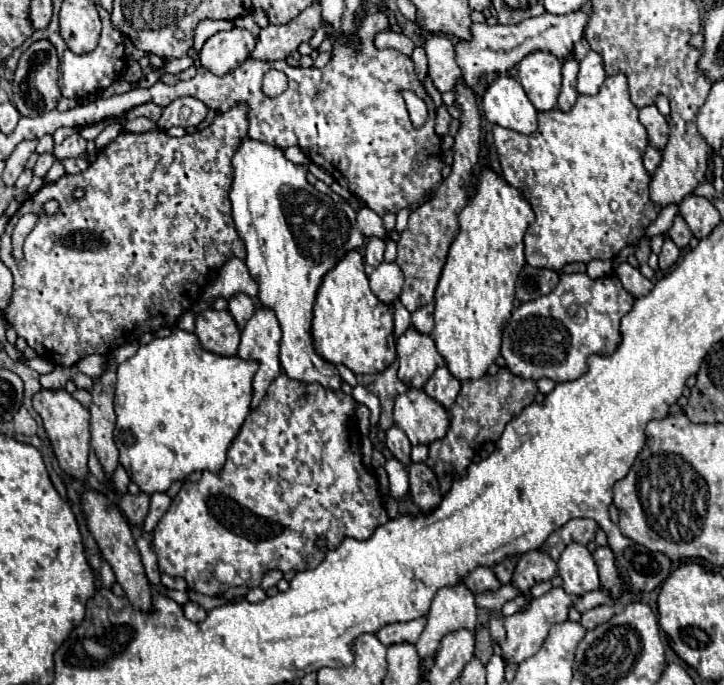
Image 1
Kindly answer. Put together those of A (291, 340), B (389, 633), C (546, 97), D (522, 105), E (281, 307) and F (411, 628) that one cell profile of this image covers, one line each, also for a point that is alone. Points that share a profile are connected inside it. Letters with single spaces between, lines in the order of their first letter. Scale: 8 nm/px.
A E
B F
C
D

